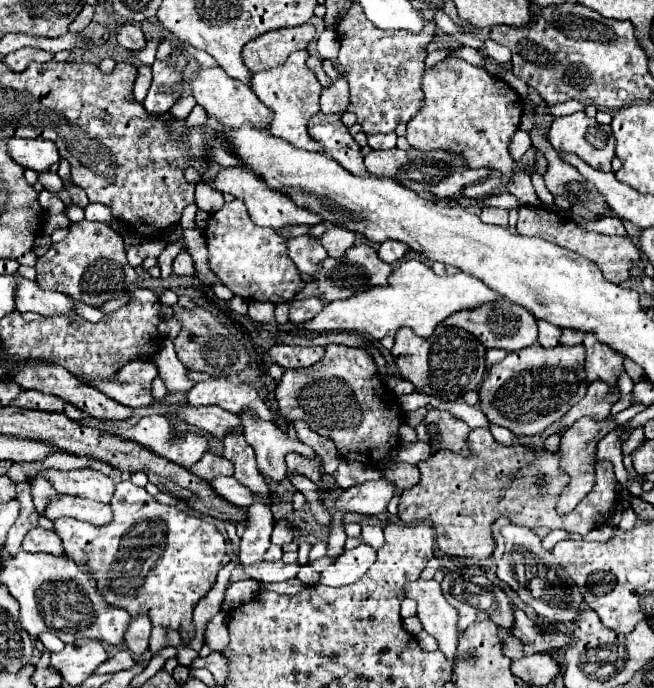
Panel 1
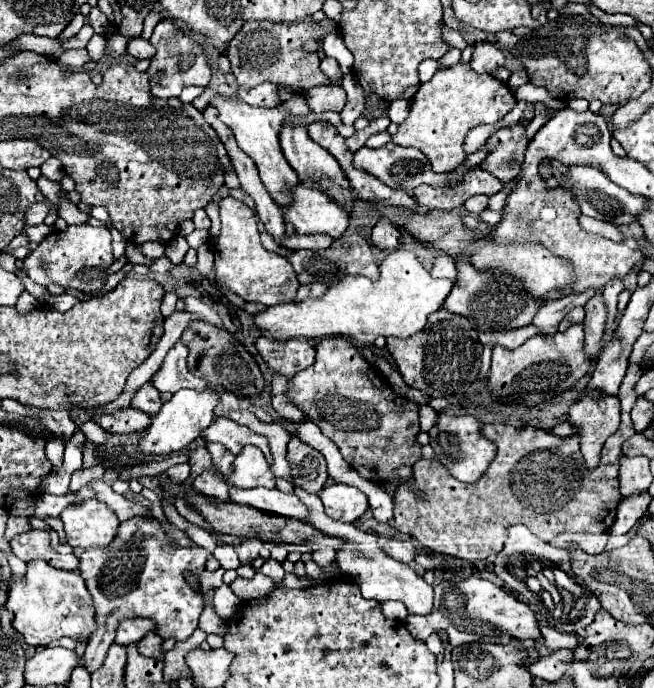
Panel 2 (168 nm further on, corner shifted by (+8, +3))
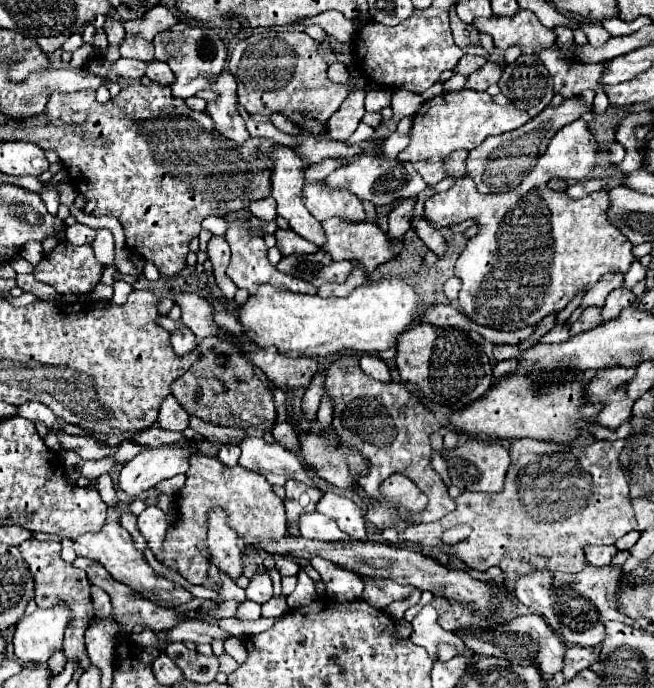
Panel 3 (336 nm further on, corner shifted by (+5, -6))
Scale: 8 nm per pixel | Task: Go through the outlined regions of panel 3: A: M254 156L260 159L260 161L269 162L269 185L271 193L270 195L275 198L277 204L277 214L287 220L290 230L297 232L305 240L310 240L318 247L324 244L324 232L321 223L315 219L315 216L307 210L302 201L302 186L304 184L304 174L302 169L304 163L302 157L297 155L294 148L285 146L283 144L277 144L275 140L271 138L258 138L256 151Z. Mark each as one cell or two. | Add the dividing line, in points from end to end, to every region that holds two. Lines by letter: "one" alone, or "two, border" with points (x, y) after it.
A: one

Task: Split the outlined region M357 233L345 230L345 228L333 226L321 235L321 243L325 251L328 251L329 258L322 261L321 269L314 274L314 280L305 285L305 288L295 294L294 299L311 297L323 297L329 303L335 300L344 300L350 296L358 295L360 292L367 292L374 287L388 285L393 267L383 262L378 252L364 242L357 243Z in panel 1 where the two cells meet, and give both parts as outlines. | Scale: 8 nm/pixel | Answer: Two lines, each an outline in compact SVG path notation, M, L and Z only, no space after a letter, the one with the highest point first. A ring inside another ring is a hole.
M333 226L321 235L321 243L329 257L341 260L346 251L357 243L357 233L345 230L345 228Z
M364 242L355 243L351 246L344 258L326 258L322 261L321 269L314 274L314 280L305 285L305 288L295 294L294 299L303 299L311 297L323 297L329 303L335 300L344 300L350 296L358 295L360 292L367 292L374 287L383 287L388 285L391 278L393 267L387 262L383 262L378 256L378 252Z

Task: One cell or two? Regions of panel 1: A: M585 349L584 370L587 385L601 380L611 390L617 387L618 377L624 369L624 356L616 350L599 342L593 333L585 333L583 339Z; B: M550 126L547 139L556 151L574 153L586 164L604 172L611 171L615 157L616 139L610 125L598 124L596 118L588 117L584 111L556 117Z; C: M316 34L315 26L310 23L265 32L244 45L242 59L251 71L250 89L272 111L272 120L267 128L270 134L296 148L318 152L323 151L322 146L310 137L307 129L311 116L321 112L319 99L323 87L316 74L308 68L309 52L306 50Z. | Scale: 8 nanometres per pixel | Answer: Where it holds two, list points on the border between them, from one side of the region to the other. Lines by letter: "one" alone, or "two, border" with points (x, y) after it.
A: one
B: one
C: two, border (305, 49), (297, 49), (280, 65), (251, 72)

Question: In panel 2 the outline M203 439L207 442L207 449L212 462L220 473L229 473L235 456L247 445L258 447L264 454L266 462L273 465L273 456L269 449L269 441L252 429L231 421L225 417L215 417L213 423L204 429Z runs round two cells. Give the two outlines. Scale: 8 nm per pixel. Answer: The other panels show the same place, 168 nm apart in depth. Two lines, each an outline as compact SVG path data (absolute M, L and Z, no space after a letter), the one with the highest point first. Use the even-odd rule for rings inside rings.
M215 417L213 423L204 429L202 436L206 442L224 445L224 448L235 456L240 454L247 445L256 446L264 454L266 462L270 466L273 465L273 456L269 449L268 439L259 433L252 432L252 429L244 424L238 424L238 422L225 417Z
M207 442L207 449L212 462L220 473L229 473L232 462L235 461L235 455L231 451L224 448L224 445L218 443Z

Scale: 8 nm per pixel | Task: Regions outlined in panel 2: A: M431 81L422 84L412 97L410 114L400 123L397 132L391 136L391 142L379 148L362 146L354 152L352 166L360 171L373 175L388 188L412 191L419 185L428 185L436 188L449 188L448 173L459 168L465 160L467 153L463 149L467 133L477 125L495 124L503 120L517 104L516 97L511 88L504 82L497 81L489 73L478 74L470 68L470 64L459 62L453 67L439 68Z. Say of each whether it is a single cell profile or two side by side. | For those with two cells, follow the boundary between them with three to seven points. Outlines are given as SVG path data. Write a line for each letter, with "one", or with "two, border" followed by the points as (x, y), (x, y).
A: two, border (391, 142), (417, 148), (427, 158), (433, 170), (438, 173), (445, 172), (447, 174)

